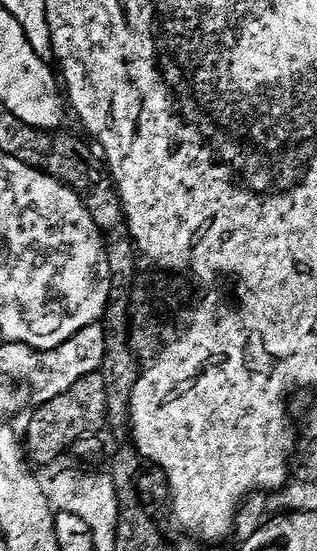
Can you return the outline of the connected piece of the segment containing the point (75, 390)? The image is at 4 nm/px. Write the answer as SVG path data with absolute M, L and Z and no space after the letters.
M95 371L74 381L66 393L50 397L33 411L36 412L28 419L28 432L22 435L26 454L33 464L52 463L63 451L67 452L74 441L84 435L99 432L99 427L105 426L108 417L107 395L100 372Z

